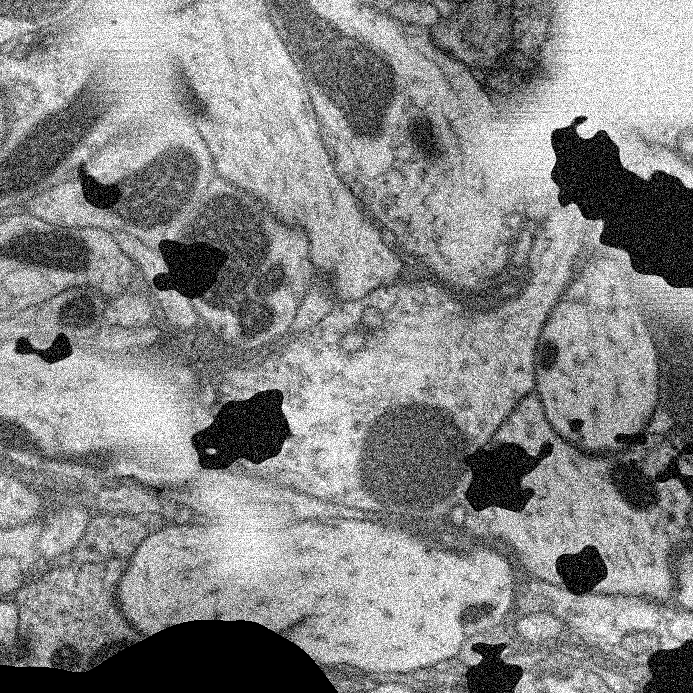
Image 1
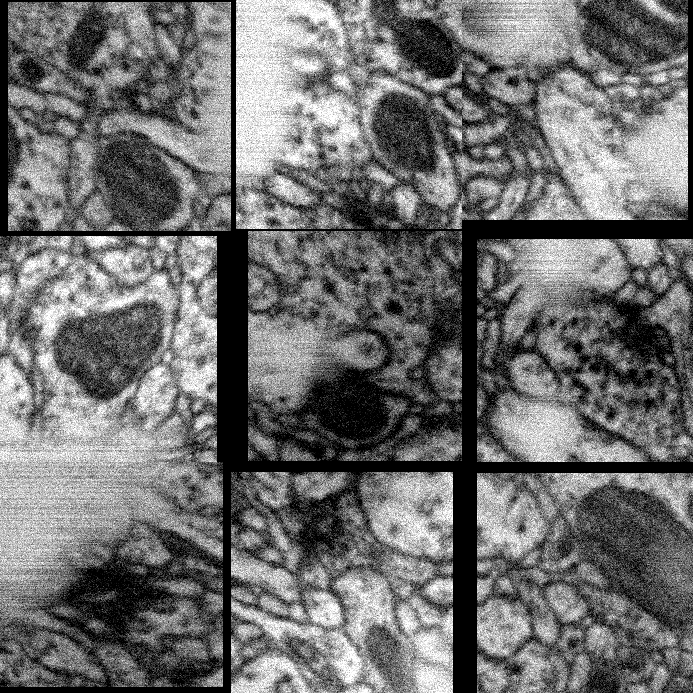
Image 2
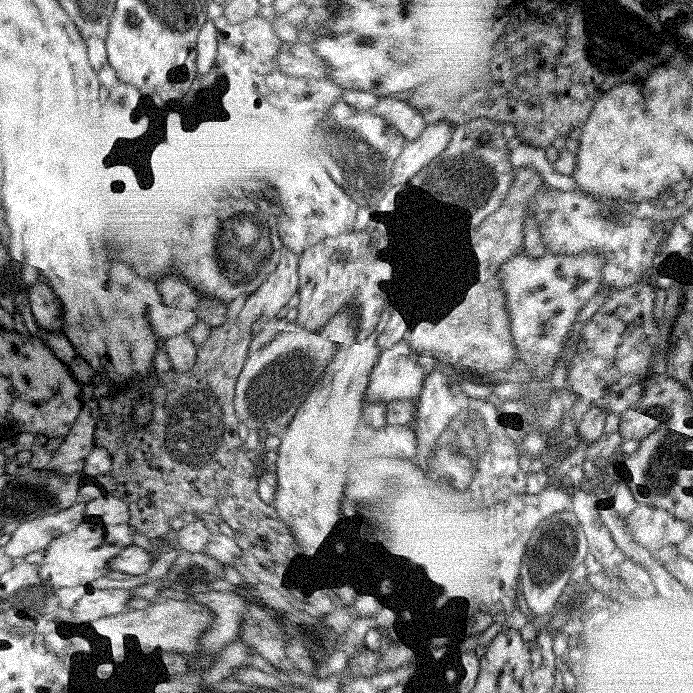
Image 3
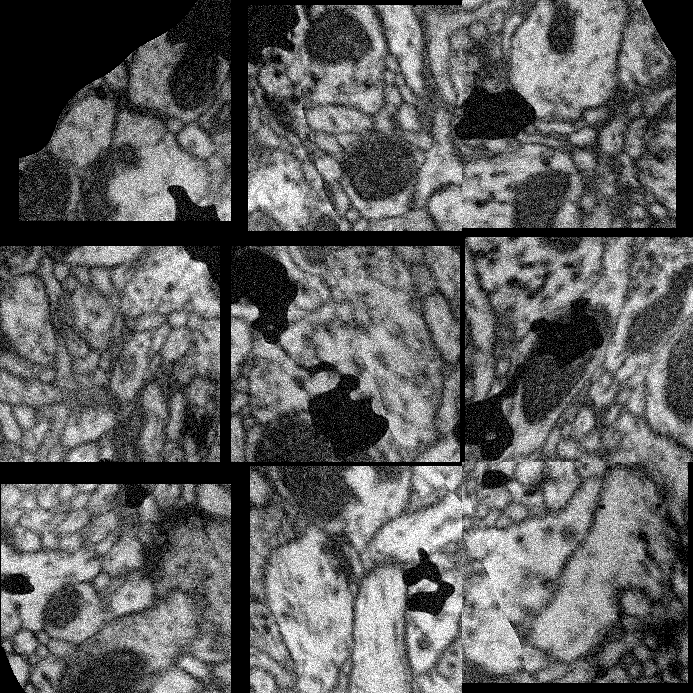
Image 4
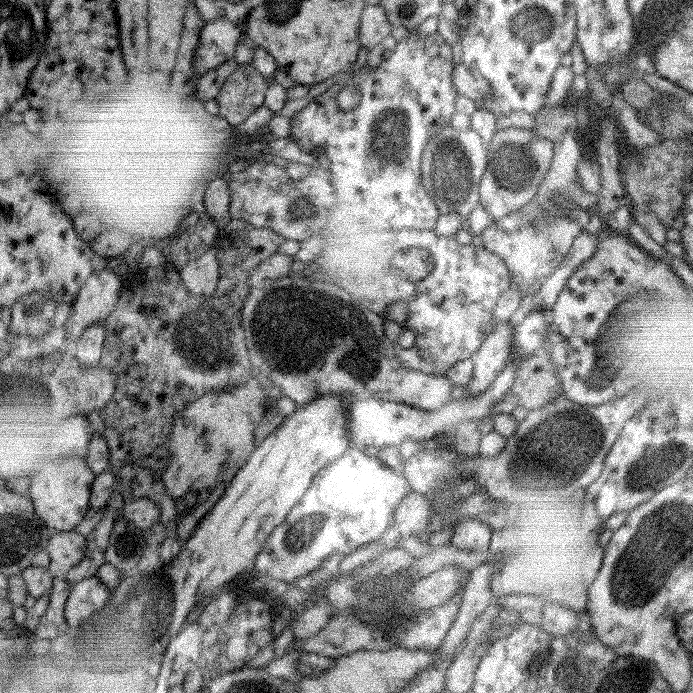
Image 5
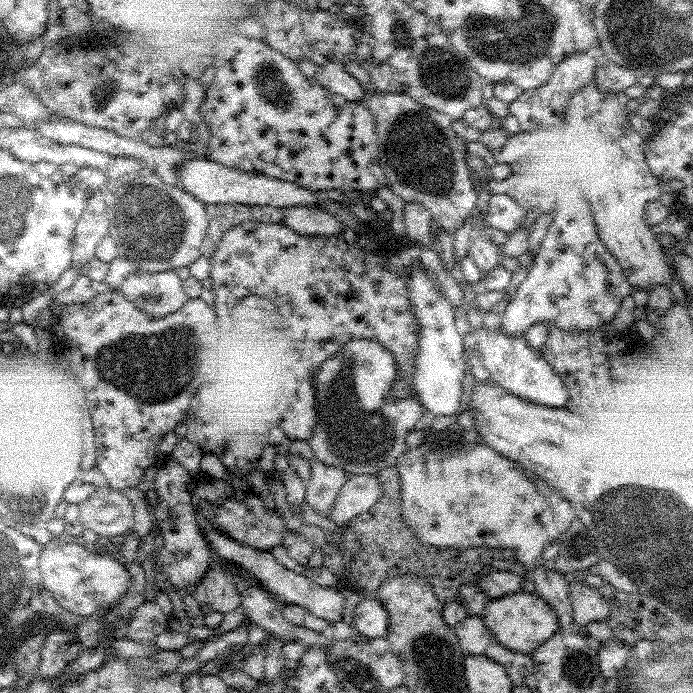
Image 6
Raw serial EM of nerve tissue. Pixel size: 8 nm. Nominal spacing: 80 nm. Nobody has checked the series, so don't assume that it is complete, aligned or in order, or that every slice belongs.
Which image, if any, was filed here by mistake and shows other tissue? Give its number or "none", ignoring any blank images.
1

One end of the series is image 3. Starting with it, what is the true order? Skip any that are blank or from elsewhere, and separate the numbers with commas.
3, 5, 4, 6, 2

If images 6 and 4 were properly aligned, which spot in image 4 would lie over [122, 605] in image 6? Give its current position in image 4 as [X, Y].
[33, 378]

